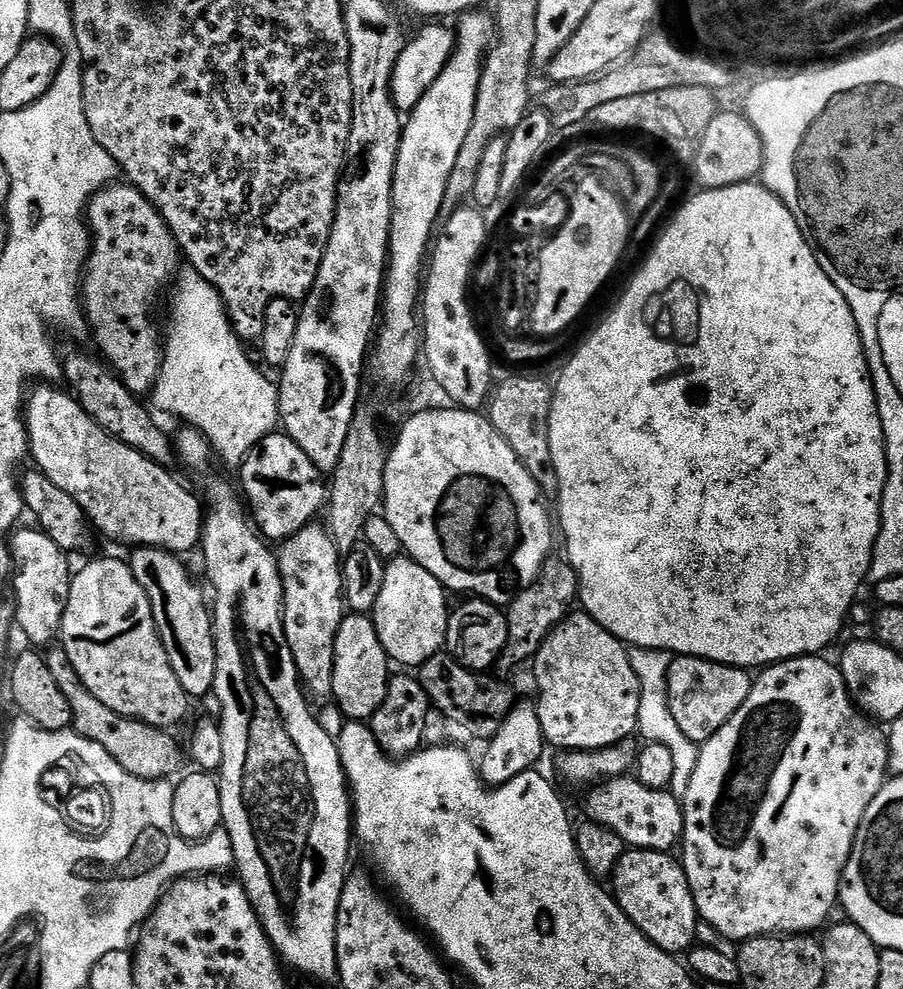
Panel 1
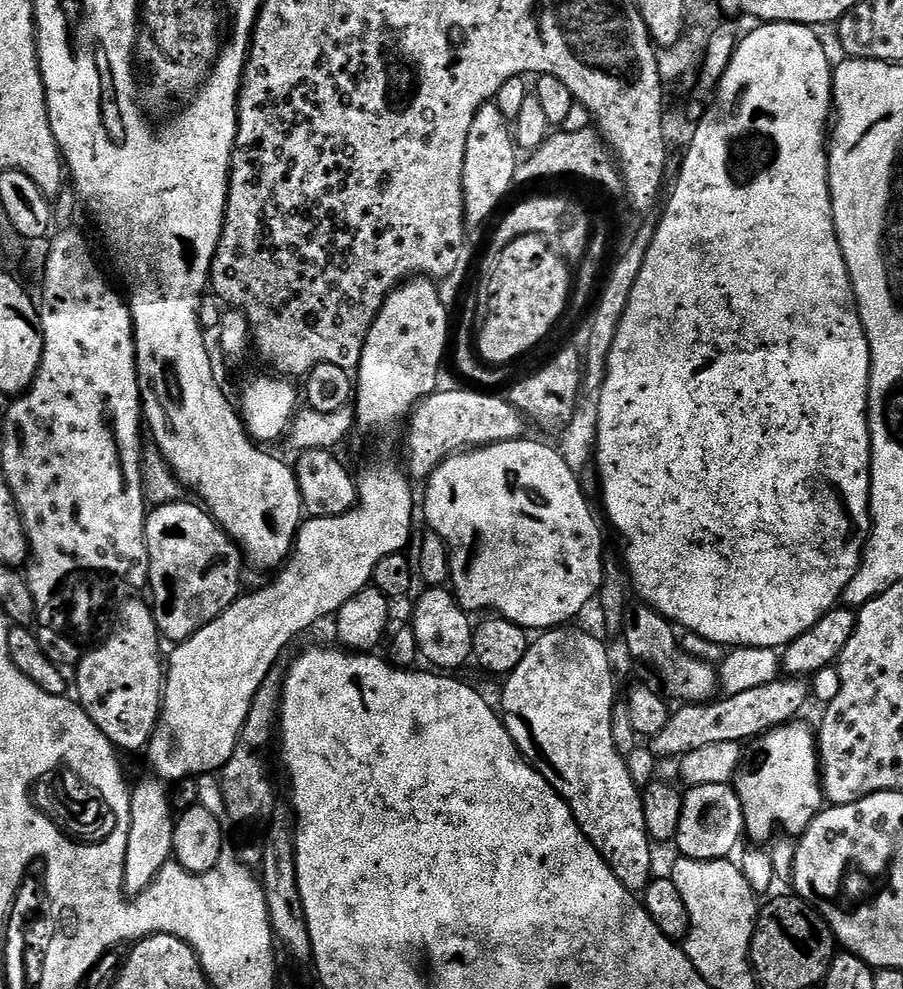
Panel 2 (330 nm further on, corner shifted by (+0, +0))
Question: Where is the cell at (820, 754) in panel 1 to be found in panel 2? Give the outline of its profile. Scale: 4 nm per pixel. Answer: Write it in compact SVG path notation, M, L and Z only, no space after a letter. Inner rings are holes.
M801 722L779 724L763 736L751 741L749 750L743 757L740 768L734 777L734 787L742 802L744 831L752 842L764 842L775 834L776 828L785 828L793 838L804 835L810 822L825 807L824 791L820 789L820 754L816 747L817 733L812 732Z

